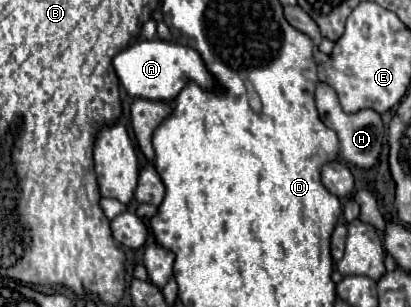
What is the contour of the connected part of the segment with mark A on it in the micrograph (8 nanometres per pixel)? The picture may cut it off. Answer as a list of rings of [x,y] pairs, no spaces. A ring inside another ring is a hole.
[[[159,38],[130,44],[126,50],[122,50],[114,56],[112,64],[114,64],[114,70],[118,74],[120,84],[134,98],[174,100],[176,94],[188,84],[188,80],[198,82],[202,88],[214,86],[214,78],[206,70],[204,62],[196,50],[174,44],[174,42],[164,42]]]

